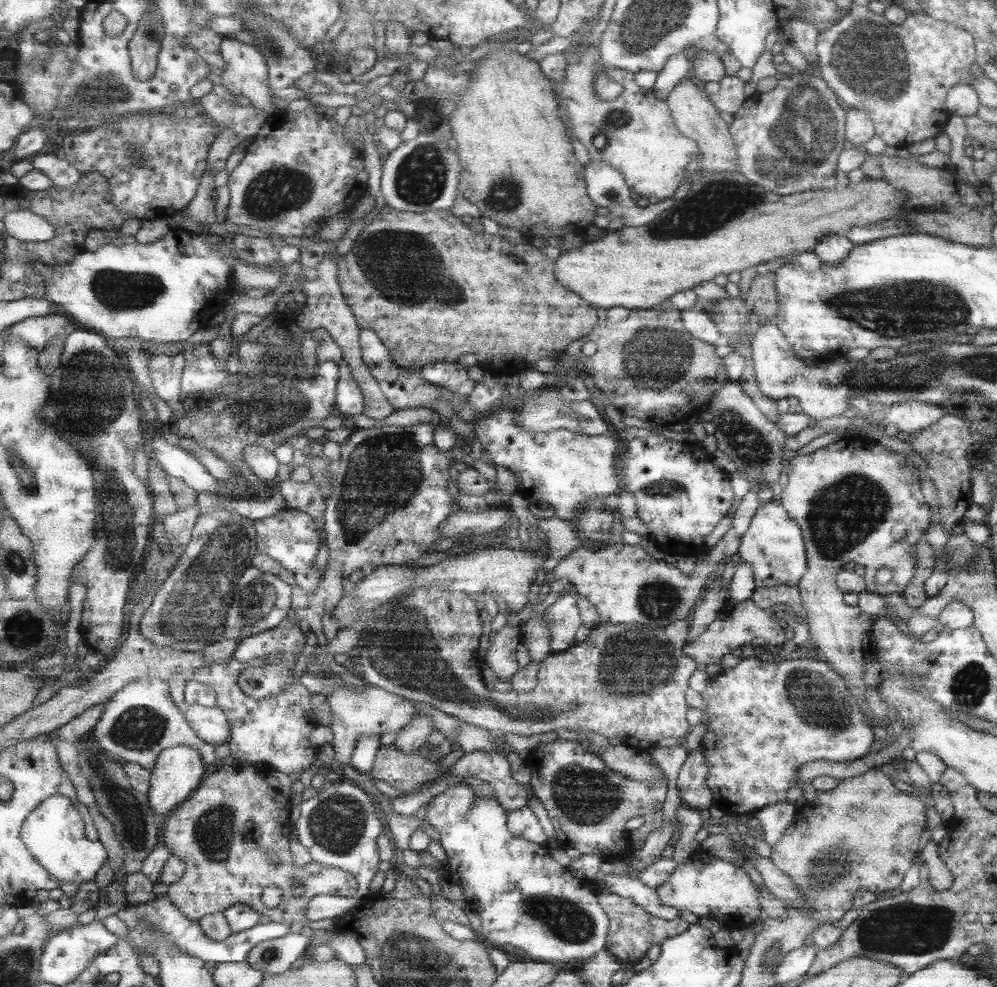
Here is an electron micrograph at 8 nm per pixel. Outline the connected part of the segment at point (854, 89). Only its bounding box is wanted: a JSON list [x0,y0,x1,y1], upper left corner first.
[816,4,976,147]

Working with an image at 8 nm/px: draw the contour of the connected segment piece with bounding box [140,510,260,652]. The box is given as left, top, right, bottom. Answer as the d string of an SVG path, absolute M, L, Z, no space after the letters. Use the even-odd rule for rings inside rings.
M214 511L202 514L197 522L191 544L184 551L178 567L172 571L158 590L151 595L151 605L141 618L140 629L156 646L172 647L186 652L205 650L227 638L227 618L232 610L237 584L244 573L255 566L254 557L259 553L259 531L255 521L230 511Z

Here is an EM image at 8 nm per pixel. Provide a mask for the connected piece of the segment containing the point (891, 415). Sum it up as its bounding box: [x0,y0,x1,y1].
[880,400,942,435]

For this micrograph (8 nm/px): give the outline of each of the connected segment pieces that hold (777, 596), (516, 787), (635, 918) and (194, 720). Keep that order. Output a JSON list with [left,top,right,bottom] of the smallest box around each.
[[750,585,805,617],[449,751,532,812],[599,893,690,965],[186,704,232,746]]

